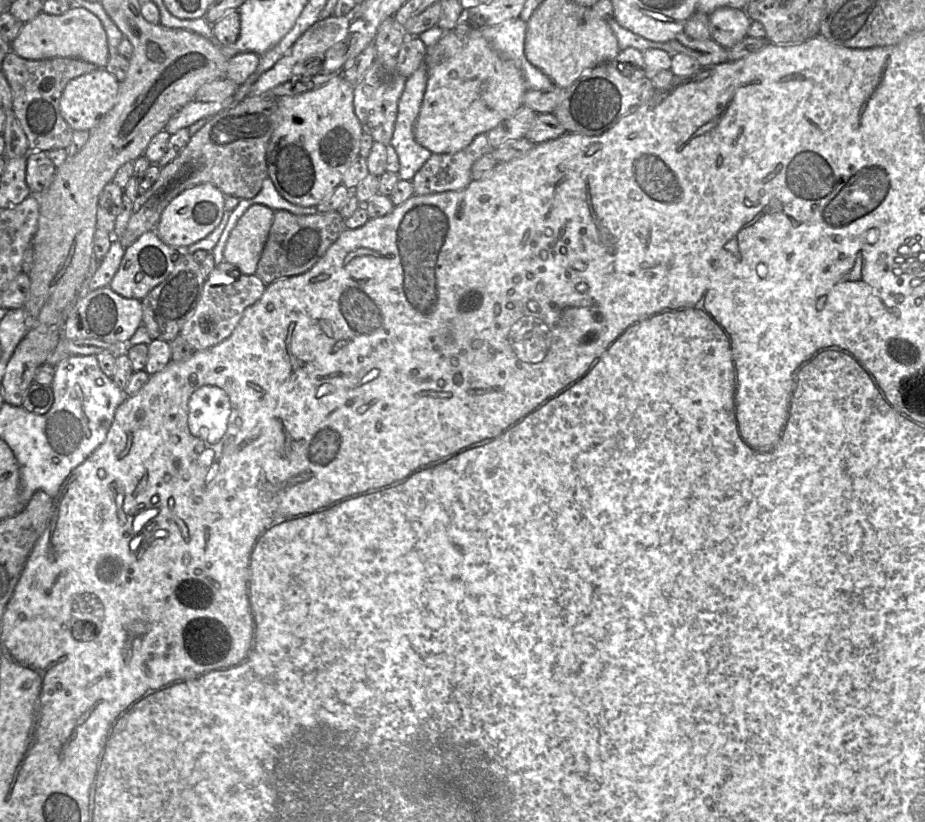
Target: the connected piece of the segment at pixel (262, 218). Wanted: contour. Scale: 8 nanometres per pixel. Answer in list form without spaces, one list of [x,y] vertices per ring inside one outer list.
[[[265,205],[250,206],[229,235],[224,261],[236,266],[241,274],[255,274],[273,217],[274,211]]]

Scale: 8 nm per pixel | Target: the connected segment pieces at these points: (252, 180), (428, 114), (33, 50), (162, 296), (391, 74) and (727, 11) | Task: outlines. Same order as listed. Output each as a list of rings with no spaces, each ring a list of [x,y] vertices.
[[[262,94],[259,96],[246,96],[243,100],[239,101],[235,105],[226,108],[220,112],[218,112],[216,115],[211,117],[208,122],[194,135],[190,137],[190,140],[188,144],[182,149],[182,151],[171,161],[169,162],[165,167],[162,167],[160,169],[160,174],[156,180],[156,182],[152,185],[152,187],[144,194],[139,195],[136,200],[134,201],[132,212],[130,219],[128,221],[126,230],[124,234],[118,238],[116,238],[116,241],[121,243],[121,246],[123,248],[128,248],[131,246],[142,234],[149,232],[149,231],[156,231],[156,227],[160,221],[160,217],[165,210],[165,208],[168,206],[168,204],[177,196],[179,196],[183,191],[192,188],[194,186],[197,186],[199,184],[203,183],[210,183],[217,187],[224,195],[230,195],[232,197],[237,197],[238,199],[249,199],[255,197],[261,190],[263,181],[268,177],[268,167],[267,167],[267,159],[266,159],[266,153],[268,144],[270,142],[271,136],[277,126],[277,113],[278,113],[278,98],[273,94]]]
[[[463,20],[438,40],[442,59],[429,67],[419,115],[414,124],[415,140],[432,153],[456,153],[479,134],[495,128],[522,105],[527,85],[521,71],[496,51],[478,28]]]
[[[71,7],[63,15],[50,15],[42,11],[31,21],[24,23],[11,43],[11,50],[27,60],[78,58],[98,67],[105,67],[109,59],[107,36],[101,21],[81,7]]]
[[[191,253],[179,255],[171,274],[154,287],[142,300],[142,325],[153,340],[171,342],[180,333],[183,324],[193,315],[201,298],[205,277]]]
[[[376,57],[370,68],[354,87],[354,108],[363,133],[369,134],[374,141],[390,145],[398,112],[398,103],[406,79],[397,69],[396,57]]]
[[[718,8],[709,15],[711,39],[730,49],[747,36],[751,21],[745,9]]]

